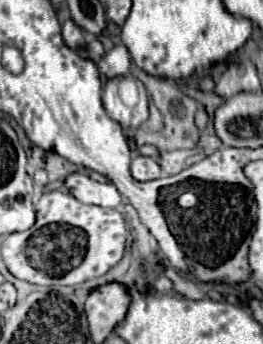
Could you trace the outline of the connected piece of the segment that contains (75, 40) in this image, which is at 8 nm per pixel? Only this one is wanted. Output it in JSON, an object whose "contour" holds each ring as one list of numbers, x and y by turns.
{"contour":[[66,20,61,26,62,38,66,42,68,48,72,50,80,50,80,48,86,48,86,40,84,40,84,34,82,30,72,22,72,20]]}

